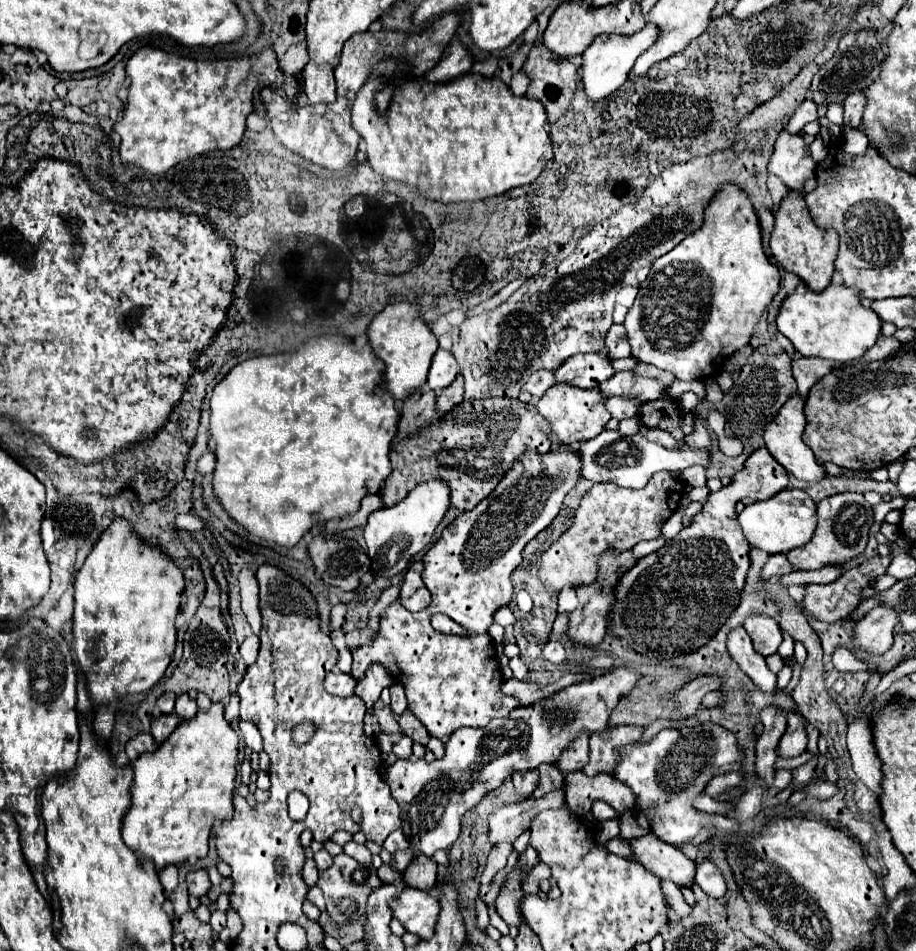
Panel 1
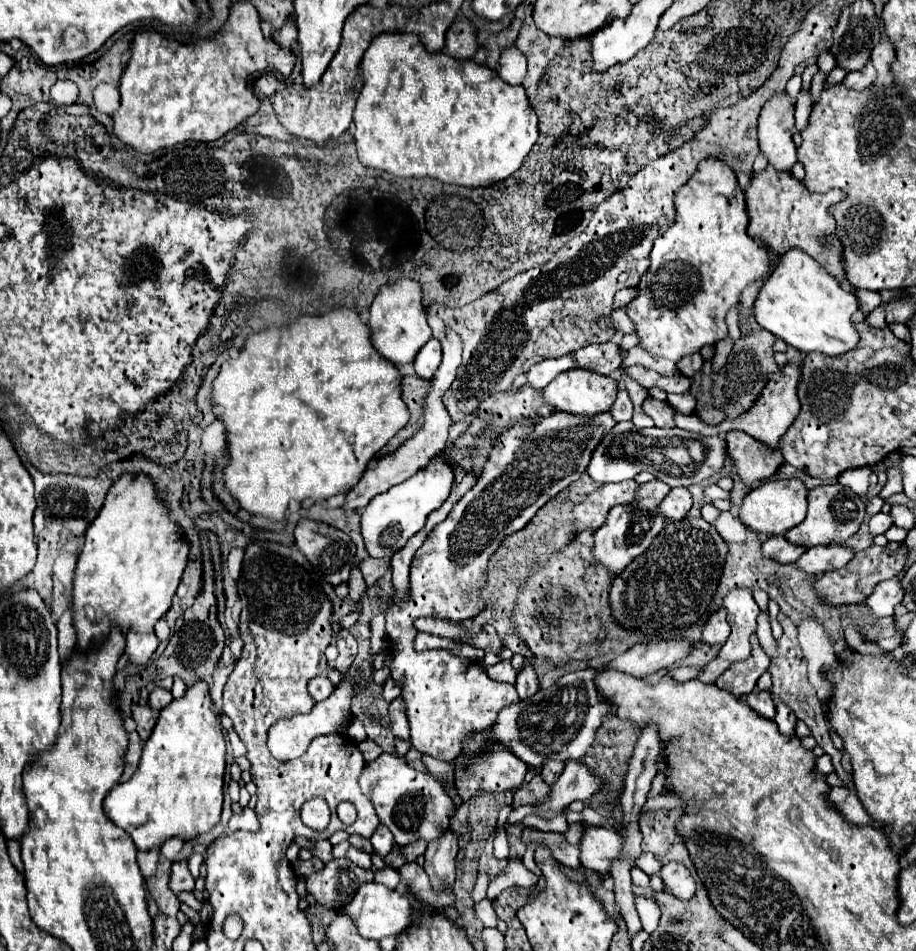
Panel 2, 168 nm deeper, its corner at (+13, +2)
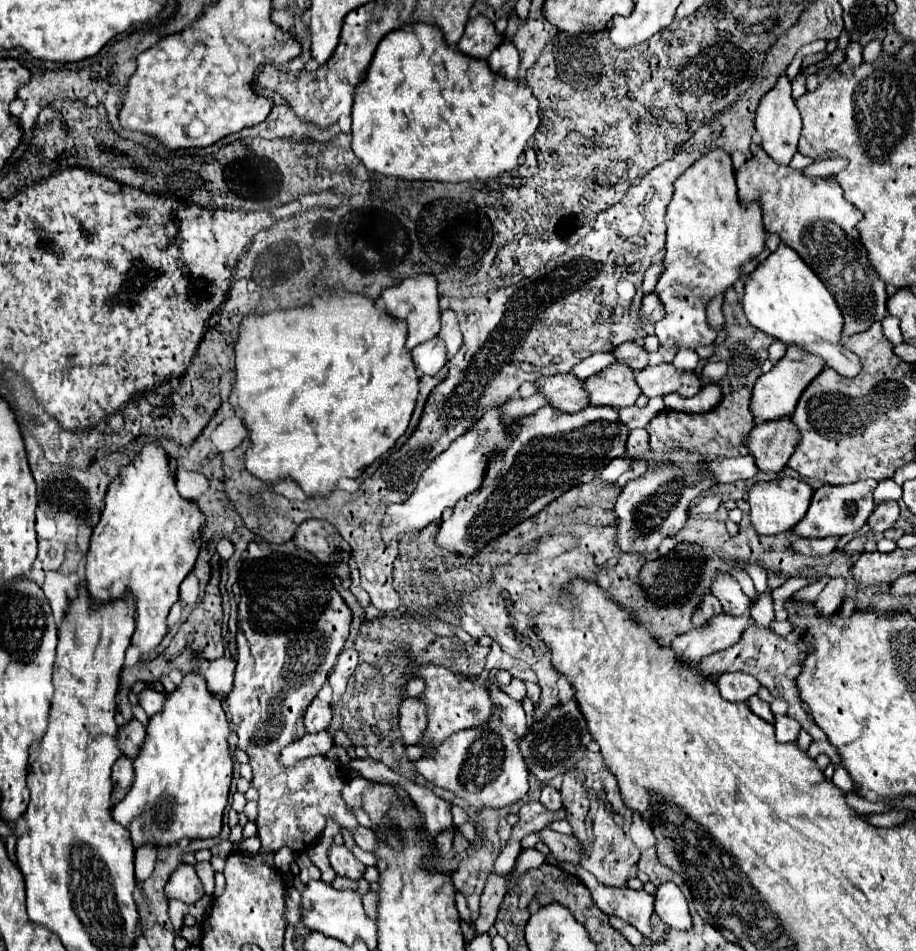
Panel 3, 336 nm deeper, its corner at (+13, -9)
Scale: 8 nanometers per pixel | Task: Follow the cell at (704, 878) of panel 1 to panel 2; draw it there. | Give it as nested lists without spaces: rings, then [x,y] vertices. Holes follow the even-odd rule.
[[[666,863],[660,869],[660,877],[664,881],[664,891],[678,897],[678,899],[690,899],[696,891],[696,883],[690,875],[690,871],[682,863]]]

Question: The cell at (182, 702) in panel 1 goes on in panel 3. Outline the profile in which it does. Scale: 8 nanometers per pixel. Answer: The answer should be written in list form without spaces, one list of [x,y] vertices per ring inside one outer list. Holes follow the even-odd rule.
[[[146,688],[138,698],[140,698],[140,706],[146,710],[146,714],[154,716],[162,710],[164,700],[166,700],[166,692],[156,692],[152,688]]]

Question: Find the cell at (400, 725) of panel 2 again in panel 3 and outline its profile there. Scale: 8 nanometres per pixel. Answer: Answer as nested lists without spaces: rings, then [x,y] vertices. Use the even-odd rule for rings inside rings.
[[[406,698],[400,704],[400,732],[404,744],[416,744],[422,738],[422,728],[426,728],[426,712],[422,712],[422,704],[416,698]]]

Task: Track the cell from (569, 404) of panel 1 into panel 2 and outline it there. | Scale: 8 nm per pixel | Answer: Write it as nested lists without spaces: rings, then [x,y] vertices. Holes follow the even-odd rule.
[[[572,369],[566,373],[560,373],[550,385],[546,385],[544,399],[554,405],[556,411],[568,411],[576,415],[596,415],[602,411],[610,411],[616,393],[618,393],[618,381],[610,375],[600,375],[592,369]]]

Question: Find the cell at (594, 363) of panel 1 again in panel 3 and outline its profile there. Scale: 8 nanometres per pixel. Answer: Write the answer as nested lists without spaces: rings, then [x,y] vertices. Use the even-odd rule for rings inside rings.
[[[626,342],[620,344],[618,348],[614,348],[614,358],[616,362],[624,362],[626,366],[638,370],[644,370],[648,366],[648,352],[642,346],[636,346],[634,342]]]

